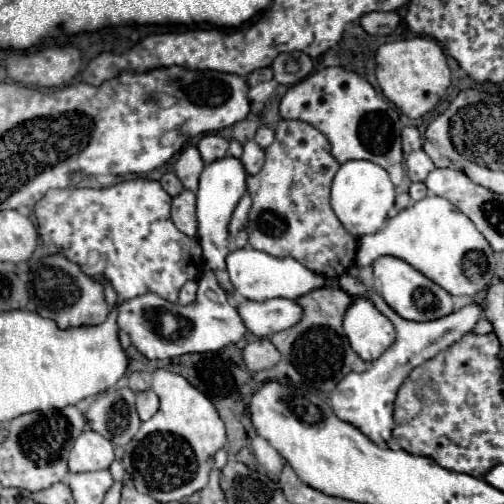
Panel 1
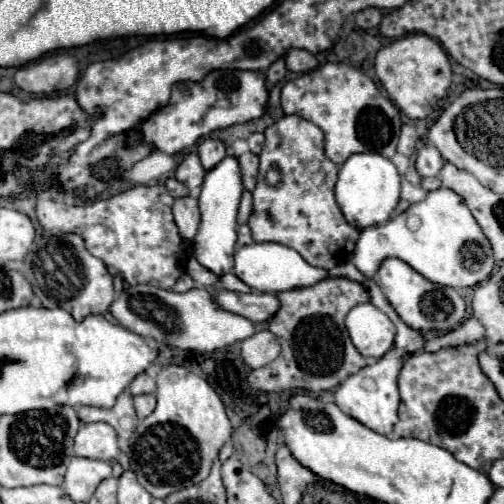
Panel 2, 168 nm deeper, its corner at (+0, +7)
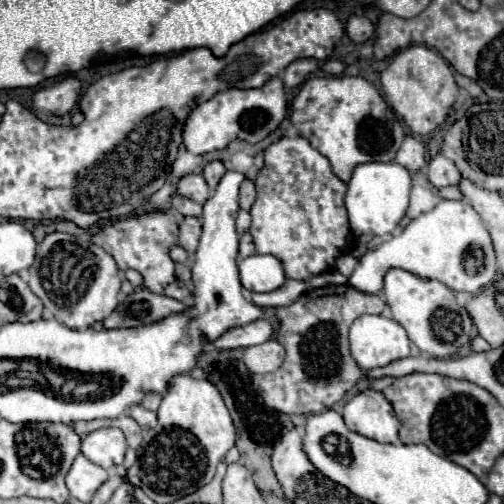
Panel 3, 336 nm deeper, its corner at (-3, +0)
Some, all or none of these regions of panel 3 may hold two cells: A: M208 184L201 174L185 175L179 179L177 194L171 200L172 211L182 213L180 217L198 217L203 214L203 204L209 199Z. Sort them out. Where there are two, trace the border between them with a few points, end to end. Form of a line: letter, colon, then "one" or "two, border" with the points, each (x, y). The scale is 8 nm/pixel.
A: two, border (177, 194), (190, 198), (202, 204)

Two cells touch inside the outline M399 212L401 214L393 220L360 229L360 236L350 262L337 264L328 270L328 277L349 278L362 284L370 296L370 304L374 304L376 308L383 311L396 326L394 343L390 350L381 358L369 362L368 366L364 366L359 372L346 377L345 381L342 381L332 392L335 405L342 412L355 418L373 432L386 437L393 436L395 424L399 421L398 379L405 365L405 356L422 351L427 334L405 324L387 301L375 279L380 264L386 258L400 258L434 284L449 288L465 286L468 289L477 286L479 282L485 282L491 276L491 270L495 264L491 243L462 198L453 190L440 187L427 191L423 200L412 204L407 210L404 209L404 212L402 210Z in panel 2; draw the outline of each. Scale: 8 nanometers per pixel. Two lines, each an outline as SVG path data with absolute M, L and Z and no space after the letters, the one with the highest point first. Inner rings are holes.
M444 187L427 191L427 194L423 200L420 200L420 202L417 202L416 204L412 204L412 206L407 208L407 210L404 209L404 212L402 210L399 210L399 212L401 212L401 214L399 214L397 218L393 218L393 220L388 220L388 222L385 222L381 225L369 226L367 228L360 229L360 236L359 239L357 239L355 250L353 252L353 256L351 256L350 261L358 270L364 272L365 276L374 279L377 269L379 269L379 266L382 264L383 260L392 257L400 258L400 260L403 260L403 262L409 264L411 268L414 268L417 272L419 272L419 274L422 274L422 276L425 276L427 280L434 282L434 284L441 284L441 286L447 286L449 288L463 288L463 286L465 286L468 289L471 289L472 286L477 286L479 282L485 282L491 276L491 270L493 270L493 264L495 264L495 262L493 262L493 249L491 248L491 243L489 240L487 240L485 234L483 234L481 226L477 224L469 208L466 207L462 198L460 198L456 192Z
M345 262L344 264L337 264L331 270L328 270L328 277L343 277L349 278L362 284L370 296L370 304L374 304L376 308L383 311L387 317L392 320L396 326L396 334L393 346L381 358L369 362L368 366L361 368L359 372L354 373L352 376L346 377L345 381L339 384L339 387L332 392L332 398L335 405L345 412L347 416L355 418L364 426L367 426L373 432L382 434L386 437L393 436L394 427L398 418L398 407L400 403L400 394L398 392L398 379L403 365L405 365L405 356L407 354L415 354L422 351L423 345L427 339L427 334L422 331L414 330L408 324L405 324L401 317L397 315L393 306L387 301L380 285L376 279L371 279L365 276L364 272L358 270L352 262Z

